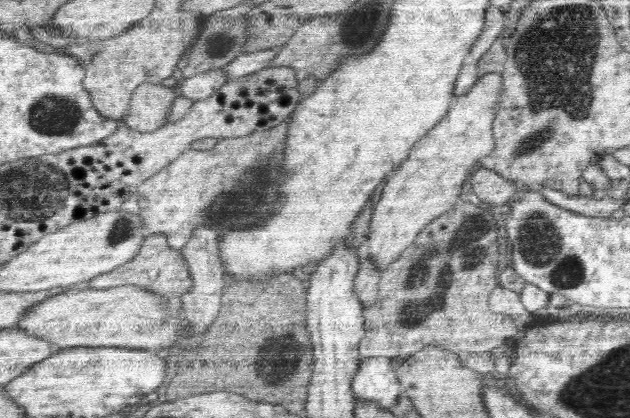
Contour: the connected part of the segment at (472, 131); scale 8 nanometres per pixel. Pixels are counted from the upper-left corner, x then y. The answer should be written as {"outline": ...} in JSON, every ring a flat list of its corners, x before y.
{"outline":[[487,74,483,78,477,80,477,84,463,96,455,98,453,108,449,108,449,116,445,116,445,120,441,120,441,124,437,124,437,128,433,128,433,132,429,132,409,154,409,160,405,160,405,164,401,164,401,168,387,180,387,184,383,186,383,194,375,206,375,214,371,220,371,234,369,234,369,254,375,260,375,264,383,270,387,264,391,264,393,260,399,258,399,254,411,246,415,242,415,238,419,236,419,232,433,222,437,216,445,214,447,210,451,210,461,194,461,188,465,184,465,180,473,174,477,162,485,156,489,156,495,148,495,140,493,140,493,120,495,120,495,108,501,102,501,94,503,94,503,86,501,86,501,74]]}

